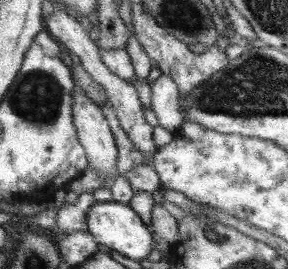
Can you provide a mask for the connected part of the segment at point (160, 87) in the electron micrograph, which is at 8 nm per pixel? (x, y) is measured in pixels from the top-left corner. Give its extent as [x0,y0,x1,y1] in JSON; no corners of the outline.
[151,75,185,134]

